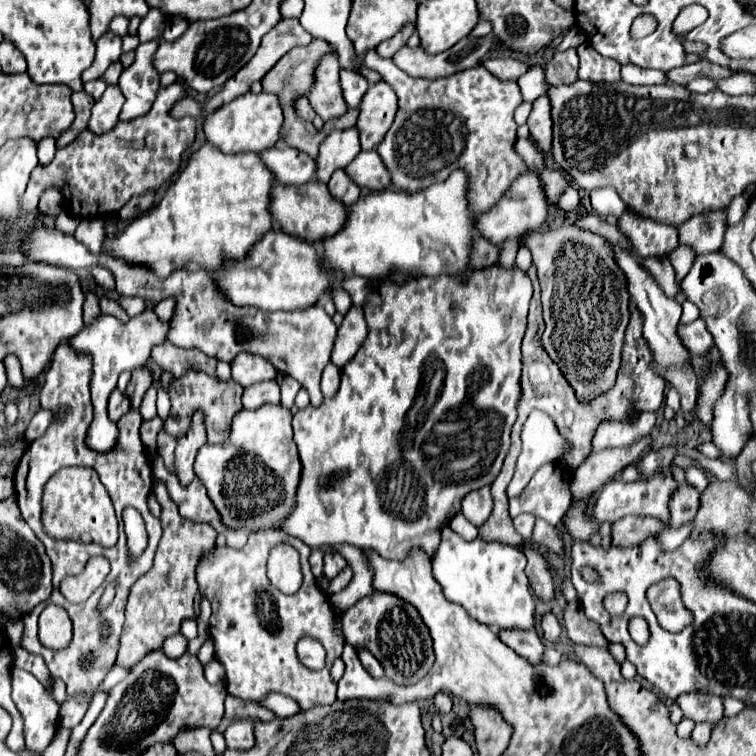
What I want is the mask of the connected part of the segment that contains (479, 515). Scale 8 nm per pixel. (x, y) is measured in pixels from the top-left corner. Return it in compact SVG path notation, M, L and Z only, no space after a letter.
M483 486L479 490L473 490L469 492L463 502L461 502L461 510L463 510L463 516L467 520L471 520L475 526L481 526L491 510L493 510L493 502L491 502L491 494L489 494L489 486Z

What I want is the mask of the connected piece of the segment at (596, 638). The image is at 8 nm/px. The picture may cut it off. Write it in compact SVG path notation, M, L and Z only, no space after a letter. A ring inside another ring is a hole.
M577 600L565 606L565 626L567 626L567 634L573 644L603 646L603 648L609 646L609 642L601 636L601 630L597 628L597 624L585 618Z

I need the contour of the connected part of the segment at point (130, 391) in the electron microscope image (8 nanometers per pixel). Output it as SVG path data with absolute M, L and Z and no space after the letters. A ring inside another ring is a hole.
M145 368L133 370L131 382L127 386L127 396L129 396L129 402L131 402L131 410L139 408L141 398L147 392L149 386L151 386L151 374L149 374L149 370L145 370Z

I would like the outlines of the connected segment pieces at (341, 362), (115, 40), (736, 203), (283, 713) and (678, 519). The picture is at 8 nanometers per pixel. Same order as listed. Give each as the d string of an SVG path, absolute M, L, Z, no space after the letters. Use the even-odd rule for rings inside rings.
M353 306L347 312L347 316L345 316L345 320L343 320L339 332L337 332L333 354L331 354L331 362L337 368L345 366L355 356L355 352L363 344L365 336L367 336L367 322L365 322L363 308Z
M107 30L99 40L97 40L97 56L91 68L87 68L83 72L83 82L91 82L97 80L113 62L117 62L121 58L121 36L113 34L111 30Z
M736 196L728 206L727 220L730 225L735 225L740 222L743 214L748 206L748 201L742 196Z
M271 692L269 698L265 698L261 702L261 706L267 708L269 712L273 712L277 718L291 717L301 711L299 705L293 699L283 694L275 694L275 692Z
M691 486L681 488L681 492L677 492L677 496L673 498L673 504L669 504L669 508L673 512L671 528L679 528L681 524L695 518L697 510L699 510L699 492Z

